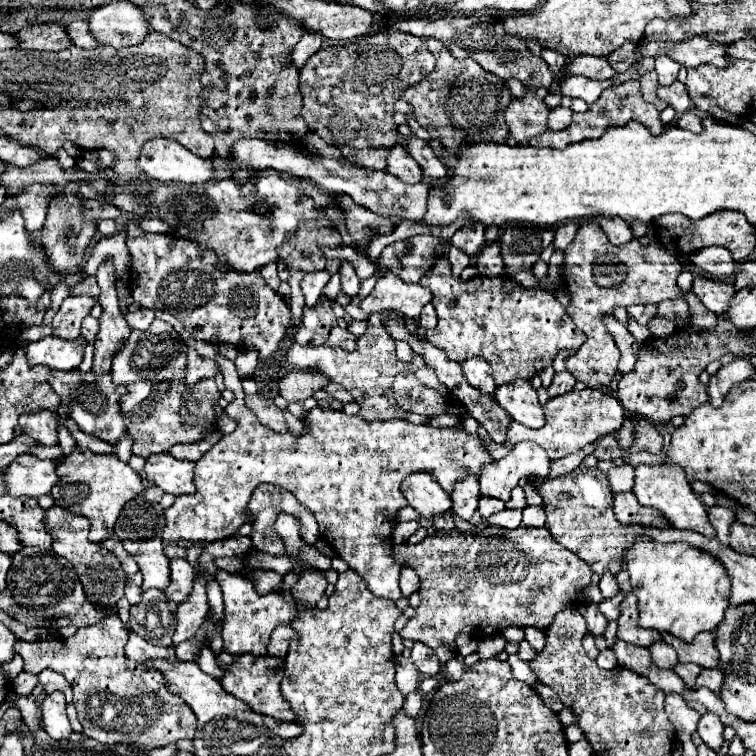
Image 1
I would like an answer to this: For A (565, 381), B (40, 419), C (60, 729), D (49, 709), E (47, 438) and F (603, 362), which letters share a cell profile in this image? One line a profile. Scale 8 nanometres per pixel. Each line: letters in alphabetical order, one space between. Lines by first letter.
A
B E
C D
F

